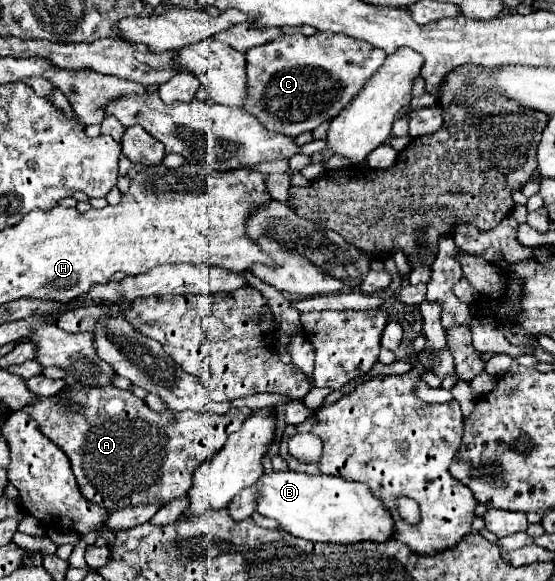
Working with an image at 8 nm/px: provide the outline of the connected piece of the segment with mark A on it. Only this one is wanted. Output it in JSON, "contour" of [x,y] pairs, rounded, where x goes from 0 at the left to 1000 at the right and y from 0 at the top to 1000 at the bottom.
{"contour":[[[144,661],[119,664],[126,692],[148,699],[148,709],[126,713],[126,706],[105,702],[97,685],[68,685],[61,699],[47,699],[47,706],[65,726],[83,754],[90,754],[130,795],[130,809],[144,847],[155,861],[184,871],[195,881],[227,871],[252,867],[303,867],[324,854],[332,854],[346,836],[350,809],[368,793],[366,775],[378,775],[378,788],[404,768],[411,750],[436,737],[443,719],[450,719],[450,702],[418,702],[407,713],[386,709],[277,709],[259,688],[245,685],[231,671],[216,671],[205,664],[184,668],[155,668]]]}

